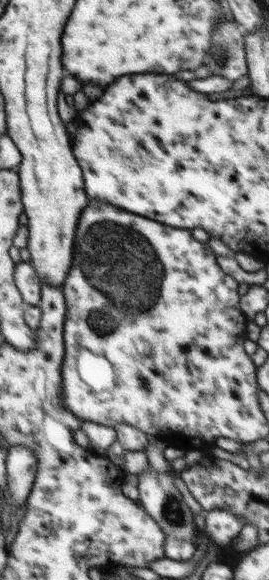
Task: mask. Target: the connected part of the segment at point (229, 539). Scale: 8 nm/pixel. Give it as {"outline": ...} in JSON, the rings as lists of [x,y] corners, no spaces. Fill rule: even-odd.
{"outline":[[[212,509],[204,512],[205,533],[211,542],[219,547],[233,543],[241,528],[246,524],[228,509]]]}

